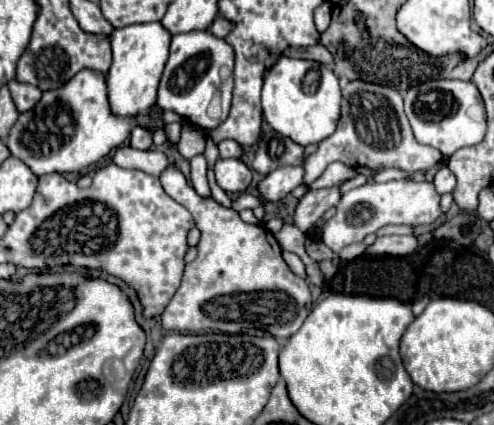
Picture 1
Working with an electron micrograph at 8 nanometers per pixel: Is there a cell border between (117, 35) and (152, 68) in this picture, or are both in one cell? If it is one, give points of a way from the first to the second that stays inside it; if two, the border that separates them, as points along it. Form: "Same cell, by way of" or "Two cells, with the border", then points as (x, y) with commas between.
Same cell, by way of (120, 63)

